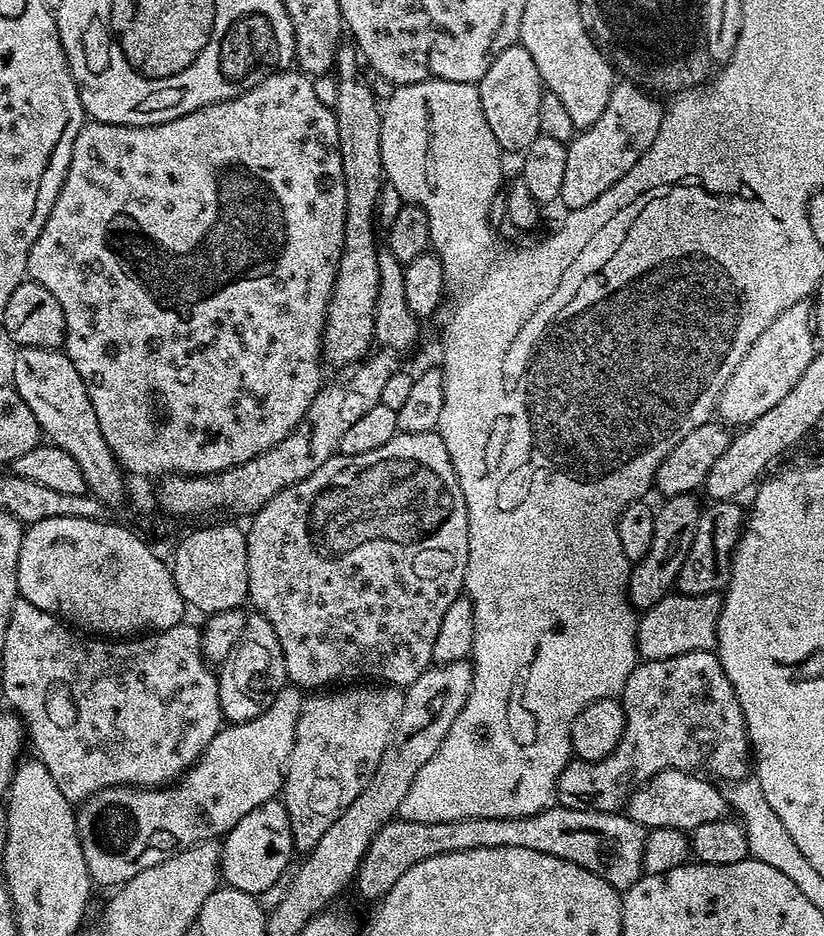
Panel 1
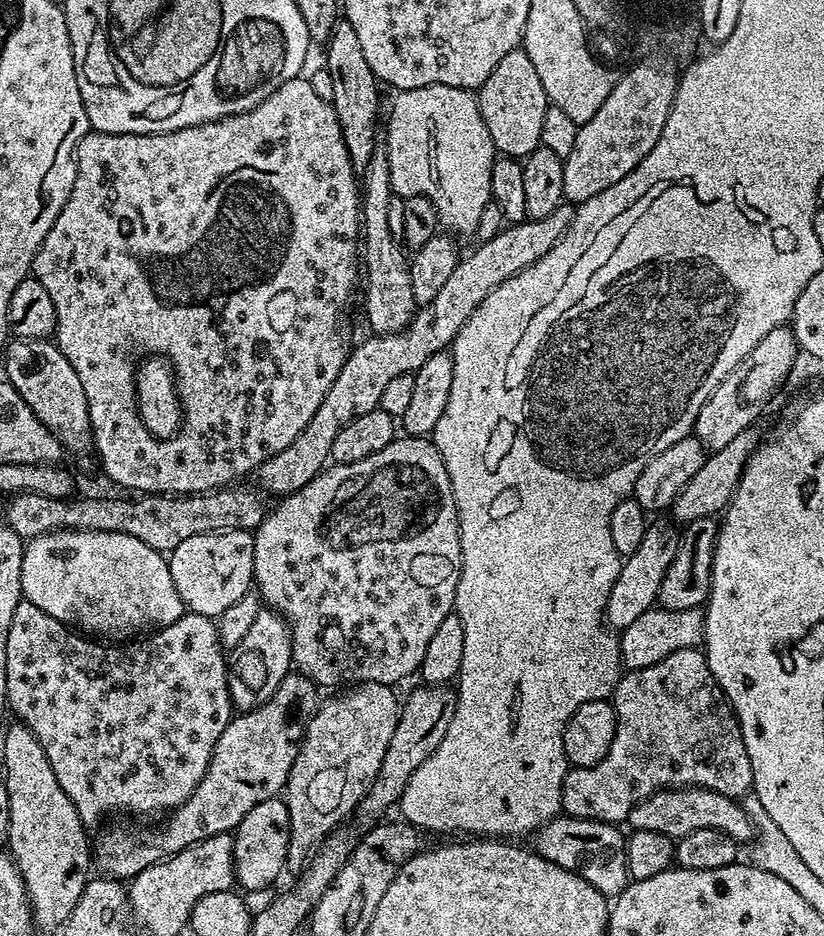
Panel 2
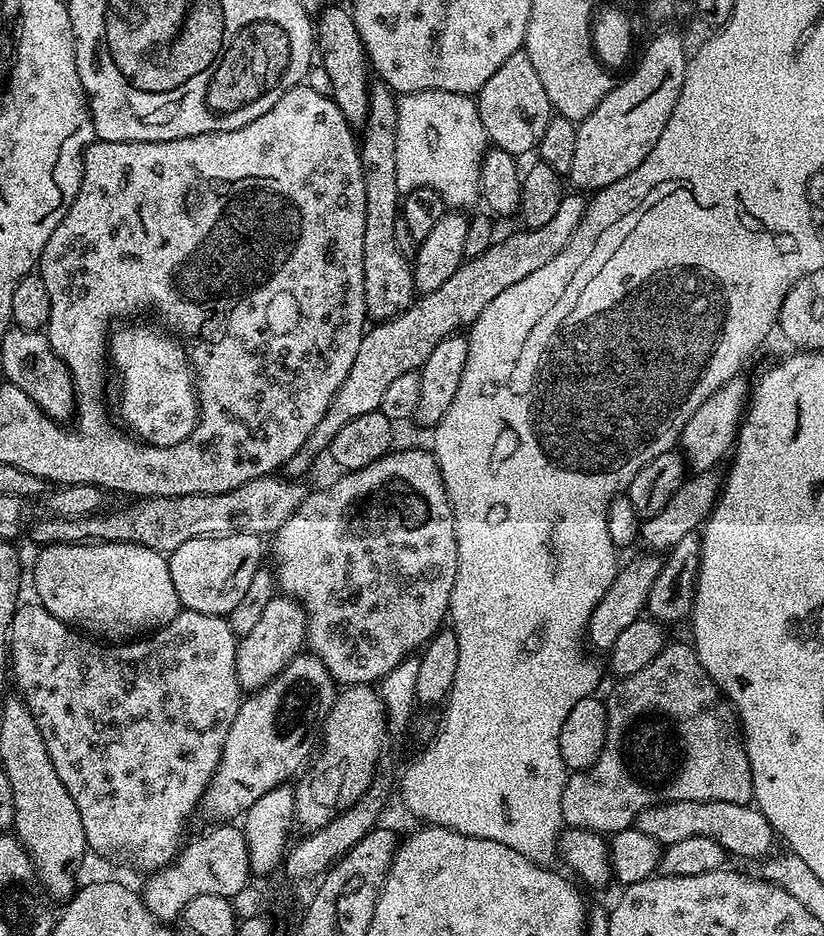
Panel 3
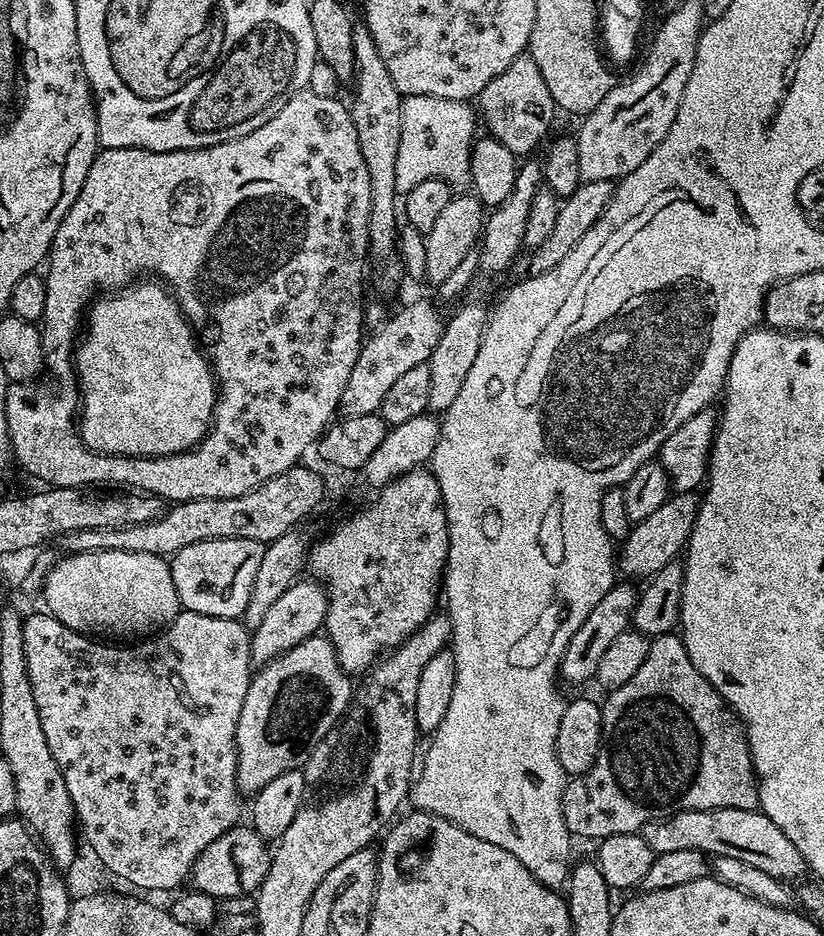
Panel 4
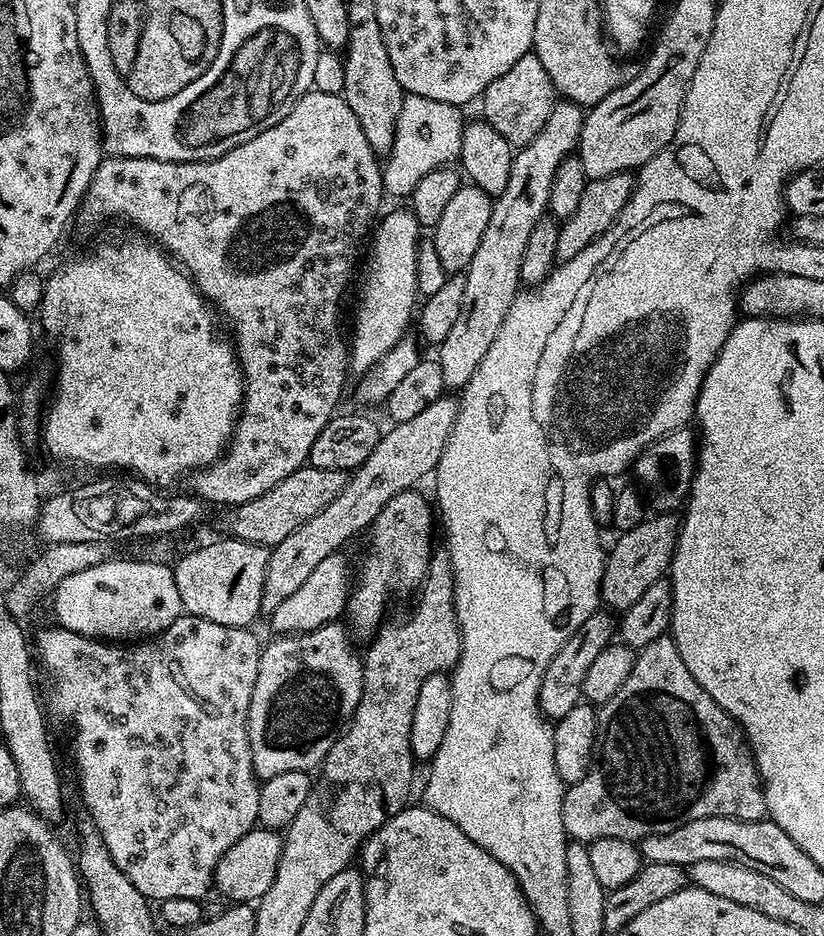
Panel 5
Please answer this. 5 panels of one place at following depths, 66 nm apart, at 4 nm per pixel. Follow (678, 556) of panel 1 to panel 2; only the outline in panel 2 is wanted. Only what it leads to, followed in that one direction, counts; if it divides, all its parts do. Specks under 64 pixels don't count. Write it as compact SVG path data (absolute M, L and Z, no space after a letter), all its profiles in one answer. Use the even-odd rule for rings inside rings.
M667 519L665 520L660 520L657 524L656 521L649 523L646 538L642 538L638 550L623 557L620 573L618 578L614 578L608 604L604 607L604 618L609 629L622 630L630 626L634 618L646 614L646 610L657 607L662 590L662 578L666 578L666 570L670 570L670 562L674 562L674 554L682 539L681 533Z

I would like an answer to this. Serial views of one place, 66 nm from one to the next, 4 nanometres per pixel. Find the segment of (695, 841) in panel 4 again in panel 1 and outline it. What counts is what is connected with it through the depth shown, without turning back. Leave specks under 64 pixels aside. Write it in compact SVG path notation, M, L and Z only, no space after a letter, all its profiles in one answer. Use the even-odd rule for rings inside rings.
M680 768L662 770L640 785L628 798L626 815L646 830L653 828L683 828L691 830L702 822L725 819L728 804L722 798L719 787L711 779Z

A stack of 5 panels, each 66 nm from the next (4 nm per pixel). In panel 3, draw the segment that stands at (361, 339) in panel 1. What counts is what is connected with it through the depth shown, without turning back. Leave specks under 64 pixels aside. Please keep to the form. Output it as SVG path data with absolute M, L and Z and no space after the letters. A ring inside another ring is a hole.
M329 3L320 9L314 20L314 36L318 41L318 64L325 68L333 87L332 101L342 110L342 118L353 130L363 129L368 113L368 90L370 87L370 65L364 53L364 43L354 26L354 18L347 7Z

